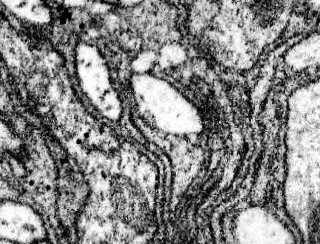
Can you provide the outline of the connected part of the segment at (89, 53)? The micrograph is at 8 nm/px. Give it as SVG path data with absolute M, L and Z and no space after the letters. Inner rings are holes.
M80 41L76 47L76 75L82 91L98 113L110 121L122 117L122 101L112 85L110 67L96 45Z

